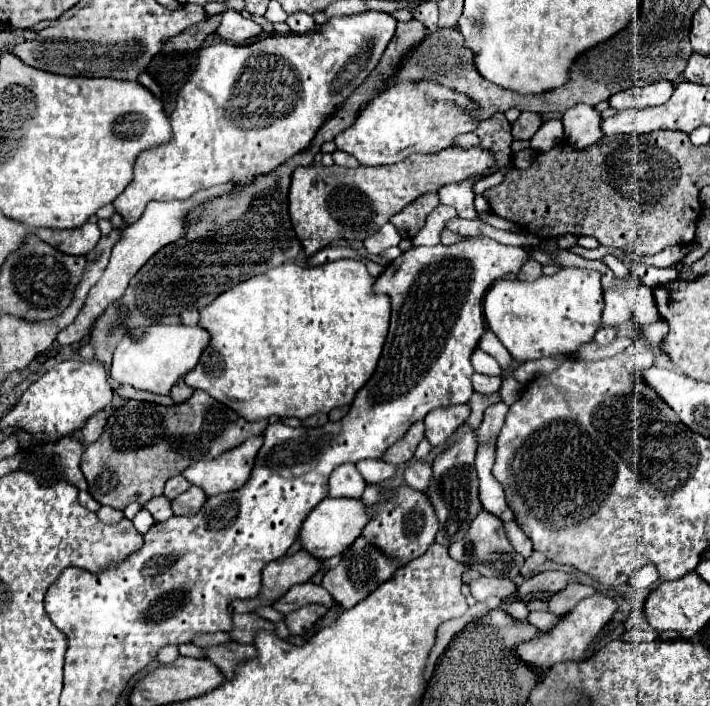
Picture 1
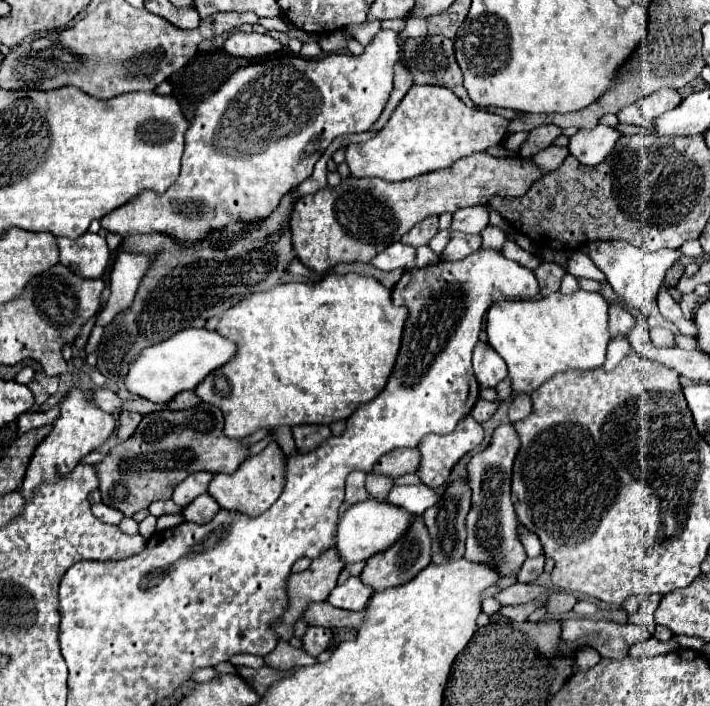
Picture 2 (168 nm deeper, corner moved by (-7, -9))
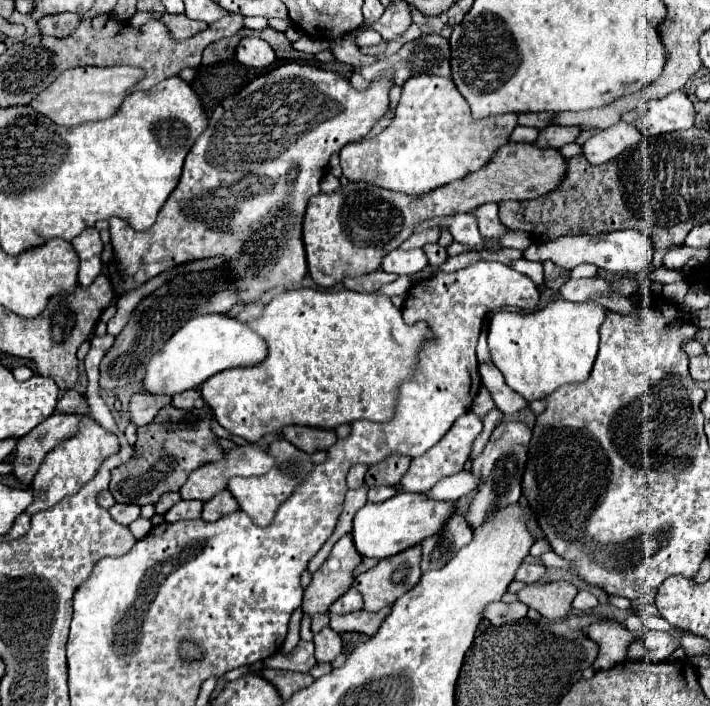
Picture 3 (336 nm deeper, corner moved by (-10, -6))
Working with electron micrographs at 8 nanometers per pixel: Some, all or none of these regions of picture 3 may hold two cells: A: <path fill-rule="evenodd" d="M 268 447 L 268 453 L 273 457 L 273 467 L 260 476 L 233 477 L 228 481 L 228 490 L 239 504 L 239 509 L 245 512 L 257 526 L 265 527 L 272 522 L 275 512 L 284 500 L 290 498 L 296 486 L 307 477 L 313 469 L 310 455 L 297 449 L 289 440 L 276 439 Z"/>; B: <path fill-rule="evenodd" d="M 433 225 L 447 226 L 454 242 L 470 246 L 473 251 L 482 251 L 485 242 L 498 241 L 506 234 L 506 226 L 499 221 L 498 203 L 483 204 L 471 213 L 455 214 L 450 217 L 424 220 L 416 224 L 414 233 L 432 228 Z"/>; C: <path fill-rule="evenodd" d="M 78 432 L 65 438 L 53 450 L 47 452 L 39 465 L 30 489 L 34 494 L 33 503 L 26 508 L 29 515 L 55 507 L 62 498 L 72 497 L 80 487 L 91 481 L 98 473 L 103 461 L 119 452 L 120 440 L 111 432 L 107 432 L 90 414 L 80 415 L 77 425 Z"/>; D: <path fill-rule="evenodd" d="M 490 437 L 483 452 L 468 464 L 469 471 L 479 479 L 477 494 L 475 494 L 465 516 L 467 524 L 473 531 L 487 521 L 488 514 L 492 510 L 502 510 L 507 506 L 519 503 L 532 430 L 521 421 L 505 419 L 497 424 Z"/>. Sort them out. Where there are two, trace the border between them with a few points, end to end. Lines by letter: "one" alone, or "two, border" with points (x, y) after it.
A: one
B: two, border (471, 213), (475, 218), (478, 231), (487, 241)
C: one
D: one

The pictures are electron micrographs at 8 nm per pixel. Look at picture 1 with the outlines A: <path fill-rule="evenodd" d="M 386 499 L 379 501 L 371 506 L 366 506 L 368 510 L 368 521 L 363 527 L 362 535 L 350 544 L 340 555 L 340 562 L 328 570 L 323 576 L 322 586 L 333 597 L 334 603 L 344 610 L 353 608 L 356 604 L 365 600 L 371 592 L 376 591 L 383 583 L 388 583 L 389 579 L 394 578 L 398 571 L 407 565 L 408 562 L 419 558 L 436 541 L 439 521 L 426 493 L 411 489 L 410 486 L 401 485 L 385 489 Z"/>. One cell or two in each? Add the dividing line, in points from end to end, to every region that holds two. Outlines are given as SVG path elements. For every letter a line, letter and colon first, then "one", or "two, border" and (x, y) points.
A: two, border (362, 535), (383, 550), (404, 564)

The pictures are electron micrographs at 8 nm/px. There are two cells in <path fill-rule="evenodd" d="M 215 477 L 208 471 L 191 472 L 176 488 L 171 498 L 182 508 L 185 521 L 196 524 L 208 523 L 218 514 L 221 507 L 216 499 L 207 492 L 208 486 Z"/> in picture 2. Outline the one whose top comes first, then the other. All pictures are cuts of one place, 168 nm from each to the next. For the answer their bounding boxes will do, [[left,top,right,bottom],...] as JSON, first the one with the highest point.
[[171,471,215,508],[182,492,221,524]]

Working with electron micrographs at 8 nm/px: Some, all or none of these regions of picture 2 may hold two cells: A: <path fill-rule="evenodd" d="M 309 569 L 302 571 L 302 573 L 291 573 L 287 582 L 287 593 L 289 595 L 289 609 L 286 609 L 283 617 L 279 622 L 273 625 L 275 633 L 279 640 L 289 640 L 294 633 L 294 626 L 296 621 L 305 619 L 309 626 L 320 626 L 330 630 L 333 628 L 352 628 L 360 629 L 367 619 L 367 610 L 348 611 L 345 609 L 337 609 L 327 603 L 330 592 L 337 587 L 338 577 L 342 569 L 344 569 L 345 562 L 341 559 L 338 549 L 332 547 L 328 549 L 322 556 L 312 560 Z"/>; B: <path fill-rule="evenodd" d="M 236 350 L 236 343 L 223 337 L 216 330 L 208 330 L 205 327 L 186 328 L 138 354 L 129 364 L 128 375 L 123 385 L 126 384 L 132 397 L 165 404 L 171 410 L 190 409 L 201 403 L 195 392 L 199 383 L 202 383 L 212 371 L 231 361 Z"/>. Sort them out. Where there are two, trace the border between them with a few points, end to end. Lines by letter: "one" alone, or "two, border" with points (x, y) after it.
A: two, border (326, 601), (322, 600), (310, 604), (303, 613), (303, 617)
B: two, border (194, 390), (181, 390), (166, 405)

